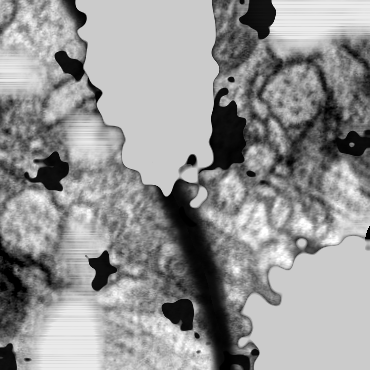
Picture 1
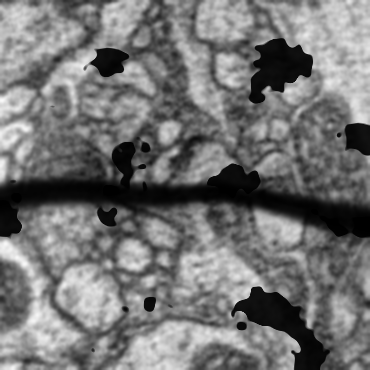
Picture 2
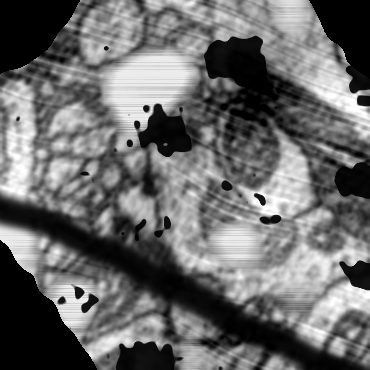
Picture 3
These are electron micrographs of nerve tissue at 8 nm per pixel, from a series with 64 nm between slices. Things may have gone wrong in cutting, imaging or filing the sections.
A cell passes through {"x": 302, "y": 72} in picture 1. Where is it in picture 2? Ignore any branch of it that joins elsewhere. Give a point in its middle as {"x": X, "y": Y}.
{"x": 97, "y": 301}

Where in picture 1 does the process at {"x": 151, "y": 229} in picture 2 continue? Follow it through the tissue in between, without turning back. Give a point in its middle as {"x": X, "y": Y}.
{"x": 230, "y": 192}

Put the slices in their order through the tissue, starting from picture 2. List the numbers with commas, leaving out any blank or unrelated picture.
2, 3, 1

